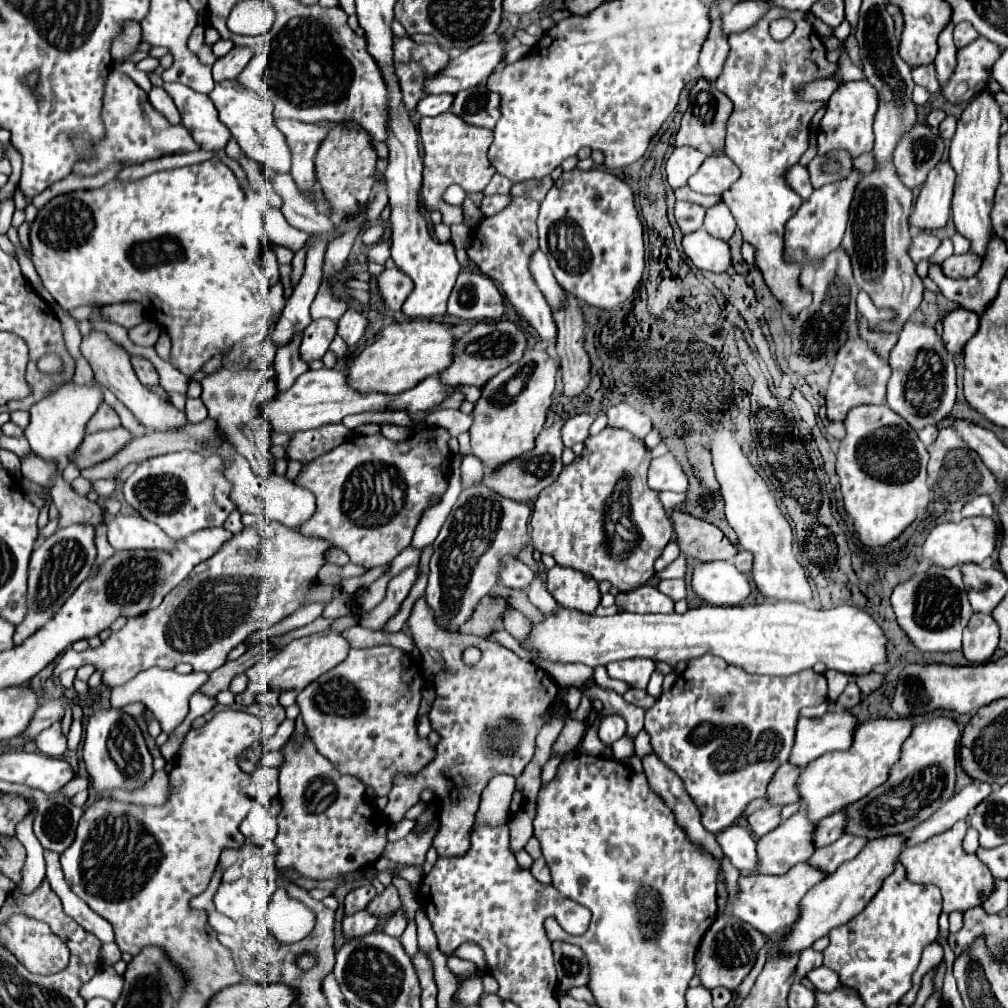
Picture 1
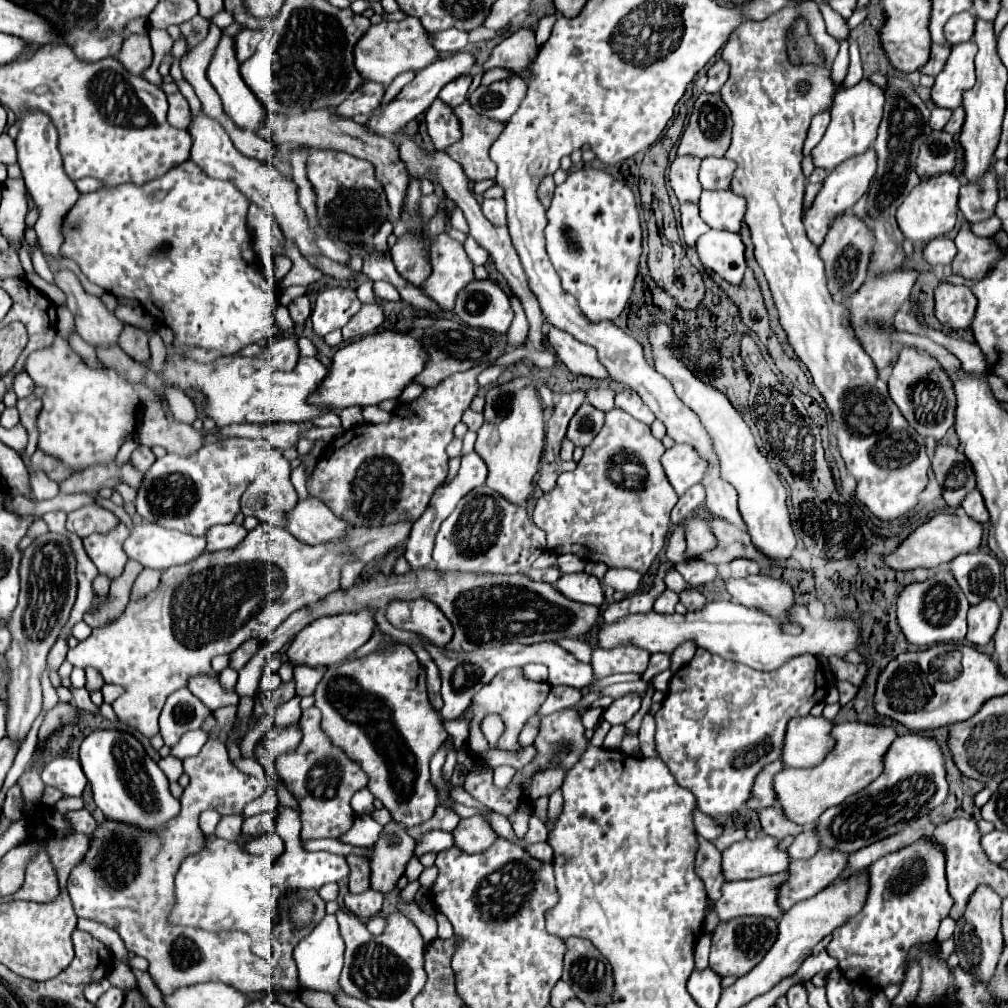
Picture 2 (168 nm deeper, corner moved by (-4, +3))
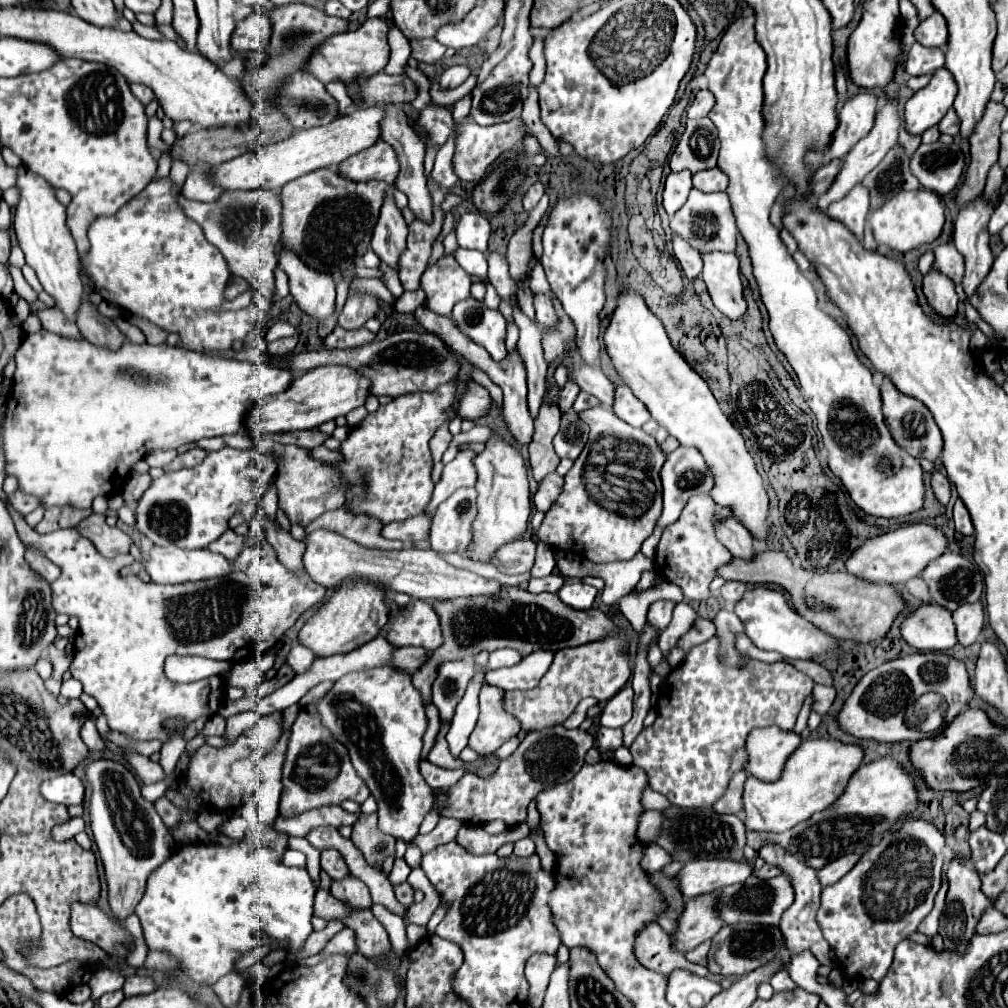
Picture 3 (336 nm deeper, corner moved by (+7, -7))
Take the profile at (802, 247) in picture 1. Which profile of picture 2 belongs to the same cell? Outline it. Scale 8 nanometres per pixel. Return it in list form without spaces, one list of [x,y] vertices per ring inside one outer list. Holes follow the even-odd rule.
[[[870,148],[866,154],[860,154],[858,158],[850,158],[846,162],[842,162],[842,166],[838,166],[836,170],[832,170],[828,174],[828,178],[824,180],[824,186],[822,190],[818,192],[818,196],[814,198],[812,206],[806,210],[804,214],[804,226],[806,226],[806,236],[816,244],[820,246],[824,242],[824,236],[826,232],[830,230],[832,222],[840,216],[840,214],[846,214],[848,210],[852,210],[852,206],[862,198],[862,194],[866,192],[870,180],[874,178],[876,174],[876,154],[874,150]]]

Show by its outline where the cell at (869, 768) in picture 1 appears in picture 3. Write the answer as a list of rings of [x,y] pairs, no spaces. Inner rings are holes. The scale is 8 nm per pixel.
[[[805,740],[787,758],[783,774],[775,782],[761,782],[753,776],[747,778],[743,790],[743,812],[745,828],[753,832],[785,832],[795,824],[811,818],[815,812],[835,802],[847,780],[863,760],[863,750],[857,744],[841,744],[837,740]]]

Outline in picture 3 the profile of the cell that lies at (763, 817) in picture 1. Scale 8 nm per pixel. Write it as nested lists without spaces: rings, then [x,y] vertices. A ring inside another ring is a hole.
[[[765,844],[761,850],[759,850],[759,856],[765,860],[765,864],[773,864],[773,866],[779,866],[783,870],[783,874],[789,876],[791,880],[791,886],[795,890],[795,900],[793,904],[783,912],[781,916],[781,922],[779,922],[779,928],[783,932],[783,938],[787,942],[787,950],[789,954],[799,954],[803,950],[809,950],[821,964],[827,964],[827,966],[835,966],[837,964],[837,958],[831,950],[831,946],[827,944],[827,940],[823,940],[823,934],[819,932],[819,924],[815,924],[815,912],[819,910],[819,896],[821,896],[821,884],[815,876],[815,870],[813,868],[807,868],[805,864],[799,864],[799,860],[795,860],[789,852],[783,852],[783,848],[777,848],[775,844]]]

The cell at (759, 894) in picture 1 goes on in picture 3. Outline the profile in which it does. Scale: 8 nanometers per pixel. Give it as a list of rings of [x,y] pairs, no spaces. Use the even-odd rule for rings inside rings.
[[[715,894],[687,900],[687,908],[677,918],[677,928],[671,934],[673,948],[679,954],[687,954],[689,950],[697,948],[705,940],[711,940],[719,932],[723,920],[715,916],[713,906],[715,906]]]

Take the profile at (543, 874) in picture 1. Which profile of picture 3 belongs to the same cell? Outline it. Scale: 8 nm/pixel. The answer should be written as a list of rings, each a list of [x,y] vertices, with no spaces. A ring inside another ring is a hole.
[[[529,836],[517,840],[513,846],[515,846],[515,850],[513,850],[515,856],[531,856],[535,852],[535,842]]]

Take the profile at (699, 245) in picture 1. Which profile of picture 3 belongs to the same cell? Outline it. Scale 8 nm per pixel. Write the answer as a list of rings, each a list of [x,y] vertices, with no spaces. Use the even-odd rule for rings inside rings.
[[[709,252],[703,254],[703,262],[703,280],[715,308],[731,320],[741,318],[747,312],[747,302],[743,296],[737,256],[725,252]]]

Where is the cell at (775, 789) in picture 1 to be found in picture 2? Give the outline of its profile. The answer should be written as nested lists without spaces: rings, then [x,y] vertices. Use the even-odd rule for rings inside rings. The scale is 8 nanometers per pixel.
[[[772,762],[770,766],[766,766],[766,770],[762,770],[762,774],[758,774],[758,782],[754,782],[754,796],[750,798],[750,804],[746,804],[750,810],[760,810],[760,808],[768,808],[768,806],[776,806],[776,792],[774,792],[774,776],[784,768],[784,762]]]

